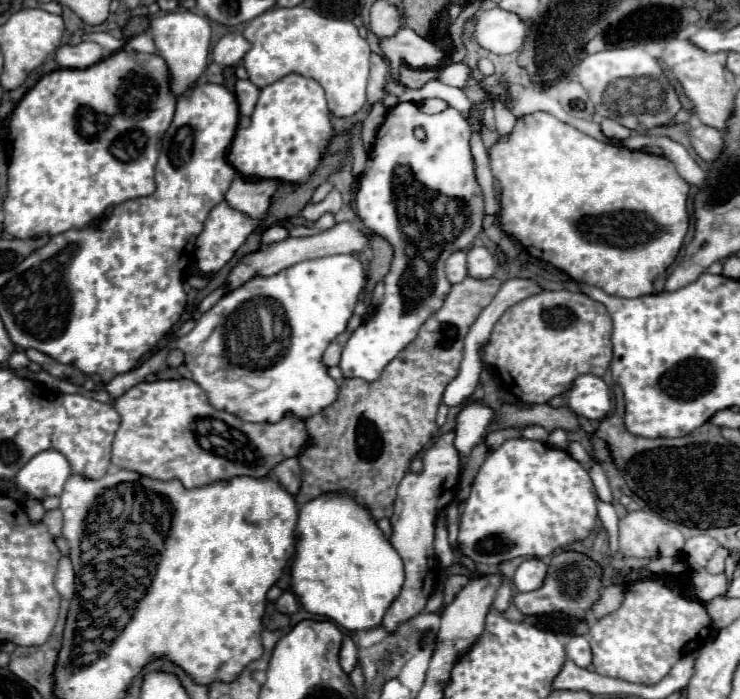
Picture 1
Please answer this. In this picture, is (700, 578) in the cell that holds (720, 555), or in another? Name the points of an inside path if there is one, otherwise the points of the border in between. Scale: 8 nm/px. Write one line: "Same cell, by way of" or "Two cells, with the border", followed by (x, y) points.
Two cells, with the border (705, 568), (710, 573), (718, 574), (721, 572), (725, 572)

